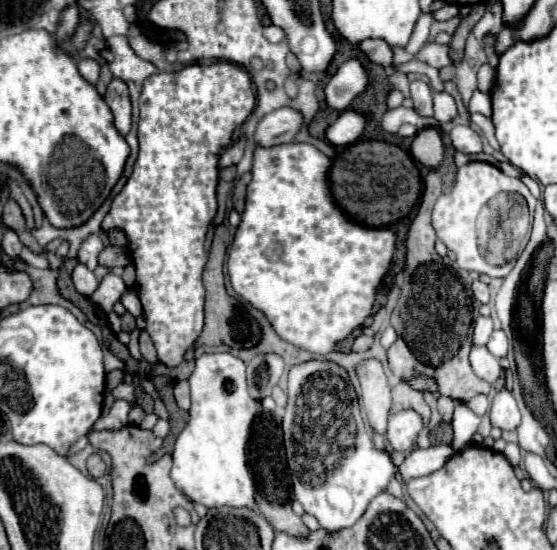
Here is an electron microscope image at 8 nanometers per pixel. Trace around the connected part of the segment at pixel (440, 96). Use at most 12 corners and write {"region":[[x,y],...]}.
{"region":[[446,91],[434,93],[434,119],[458,117],[456,101]]}

